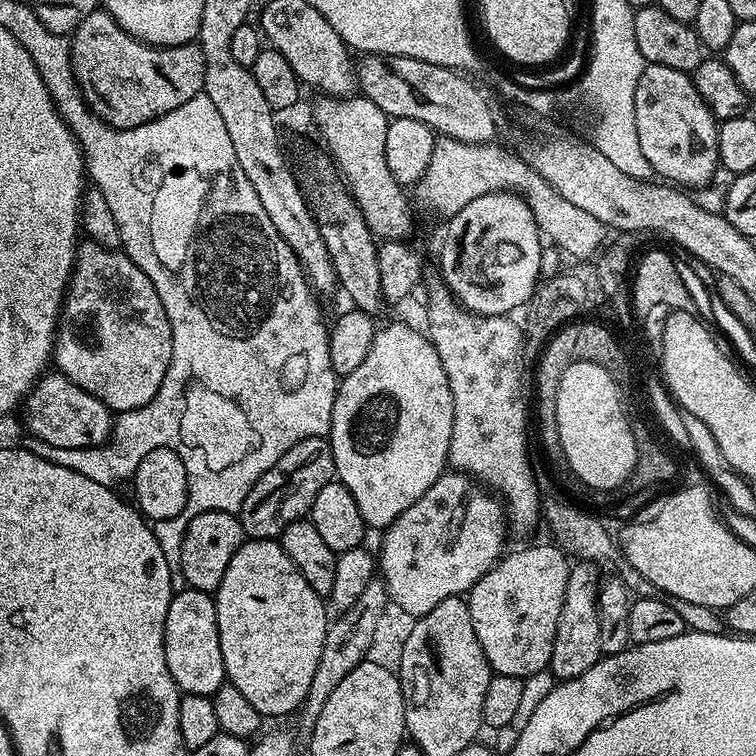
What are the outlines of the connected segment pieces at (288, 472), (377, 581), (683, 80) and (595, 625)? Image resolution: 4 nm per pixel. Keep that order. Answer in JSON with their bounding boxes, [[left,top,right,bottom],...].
[[238,436,336,540],[294,577,389,744],[634,63,720,190],[550,562,602,681]]

